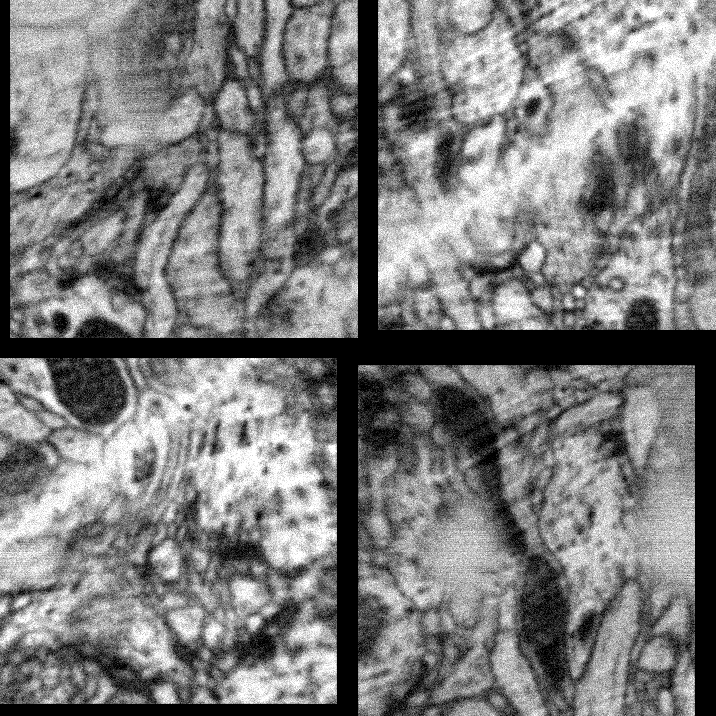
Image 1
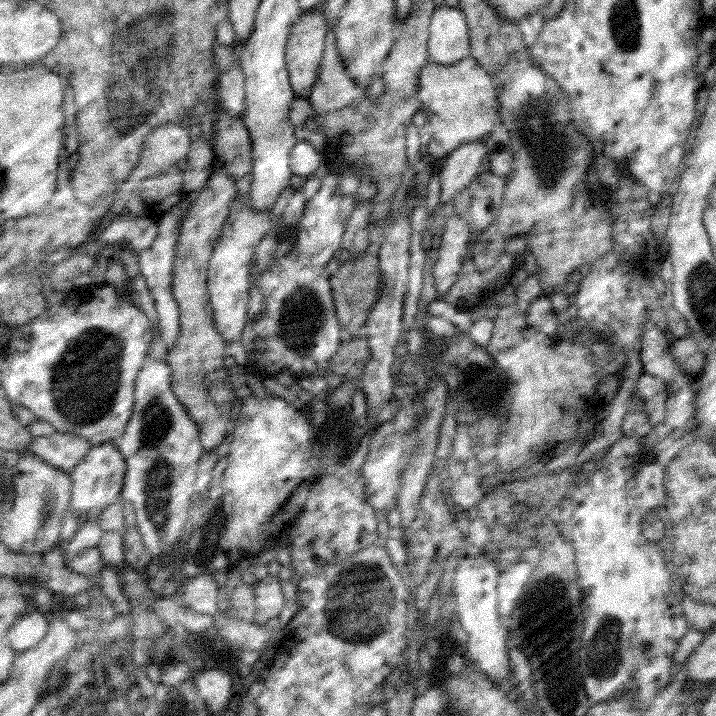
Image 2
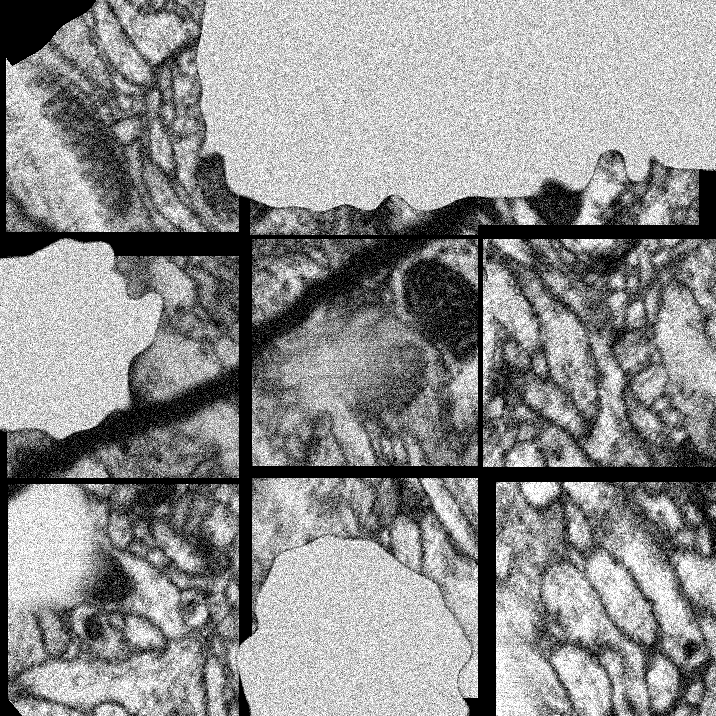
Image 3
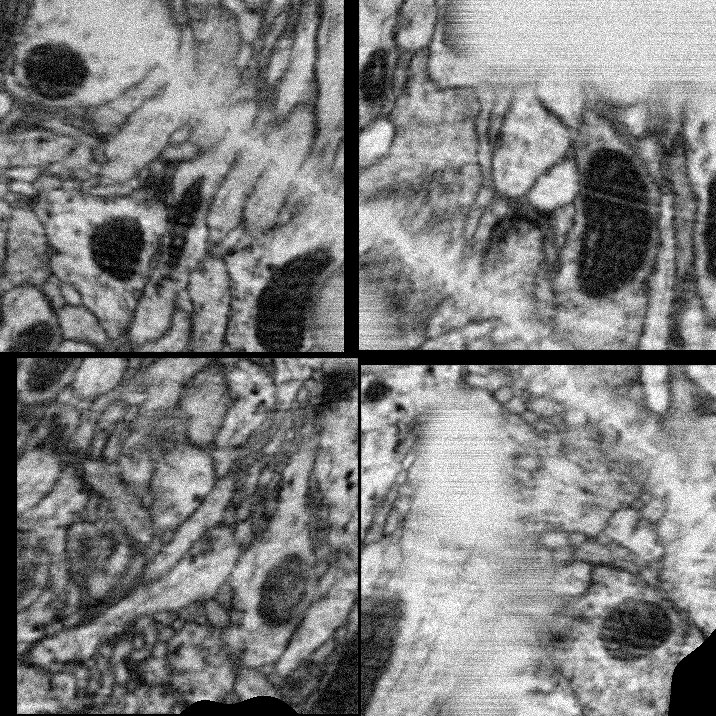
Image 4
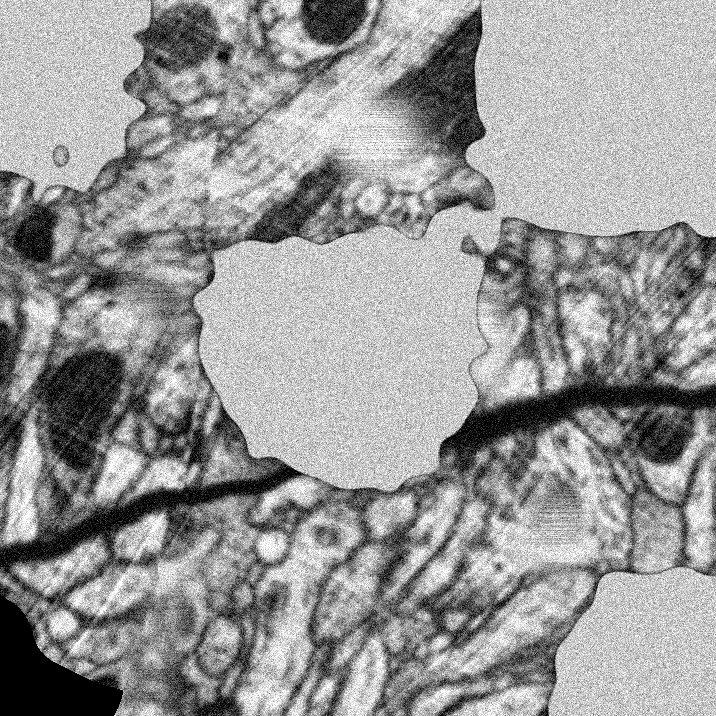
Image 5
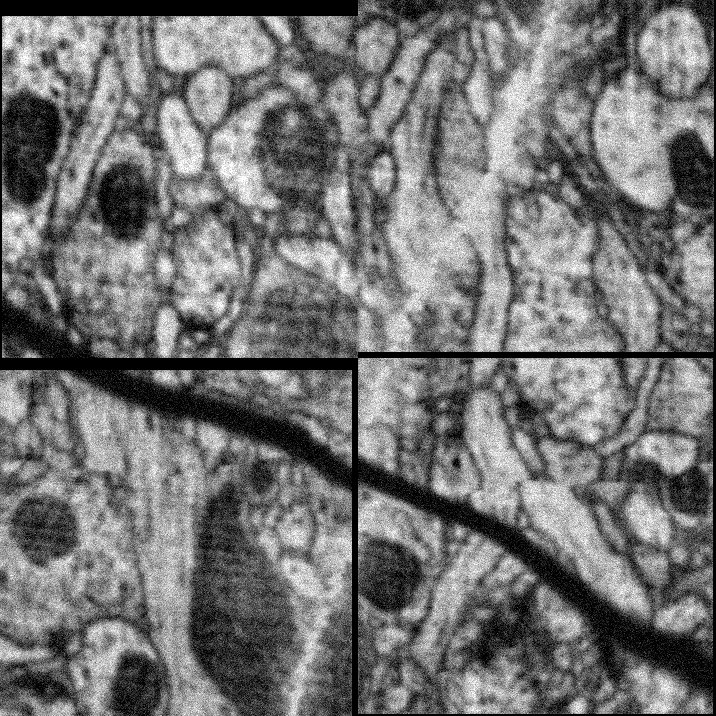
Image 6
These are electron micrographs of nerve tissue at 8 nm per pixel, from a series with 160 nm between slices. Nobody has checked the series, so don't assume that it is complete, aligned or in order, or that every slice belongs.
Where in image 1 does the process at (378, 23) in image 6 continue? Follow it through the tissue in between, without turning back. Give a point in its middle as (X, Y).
(303, 50)

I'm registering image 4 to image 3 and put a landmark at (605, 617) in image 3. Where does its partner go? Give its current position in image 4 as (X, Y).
(436, 35)

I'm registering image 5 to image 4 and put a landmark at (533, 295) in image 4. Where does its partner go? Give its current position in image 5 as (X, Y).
(173, 357)

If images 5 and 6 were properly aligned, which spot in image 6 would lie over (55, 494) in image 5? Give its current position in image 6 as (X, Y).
(147, 102)

